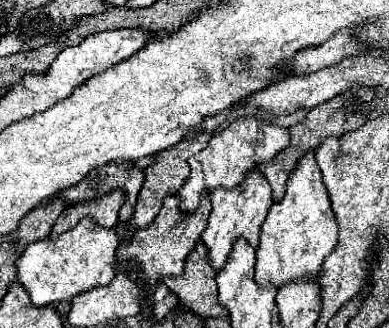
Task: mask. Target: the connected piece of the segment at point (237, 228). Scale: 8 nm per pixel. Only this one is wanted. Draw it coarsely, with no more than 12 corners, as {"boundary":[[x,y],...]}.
{"boundary":[[257,170],[233,190],[209,194],[201,242],[221,272],[233,244],[259,246],[273,204]]}

